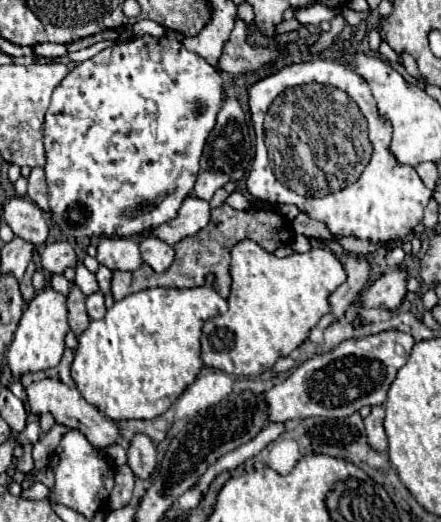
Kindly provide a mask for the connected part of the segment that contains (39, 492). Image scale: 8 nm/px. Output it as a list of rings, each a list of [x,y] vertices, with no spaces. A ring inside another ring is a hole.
[[[35,483],[35,485],[31,485],[29,489],[23,489],[23,491],[21,491],[21,497],[23,497],[23,499],[47,499],[47,501],[51,501],[49,489],[47,489],[47,485],[43,485],[43,483]]]

